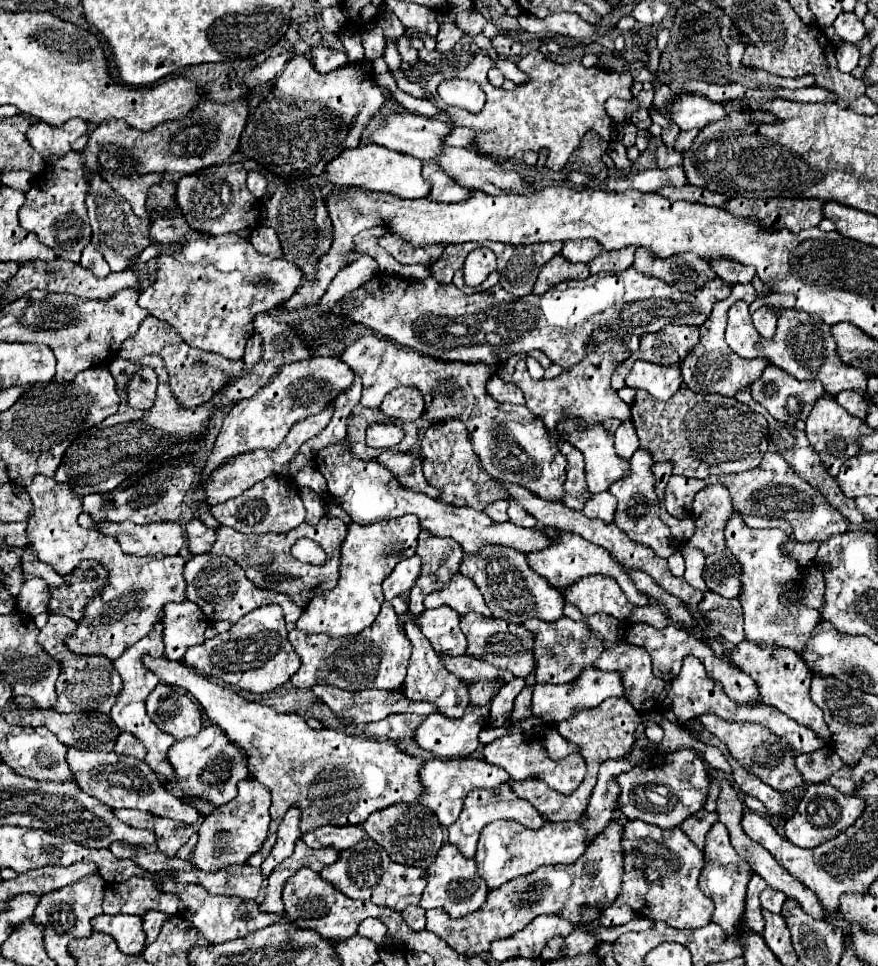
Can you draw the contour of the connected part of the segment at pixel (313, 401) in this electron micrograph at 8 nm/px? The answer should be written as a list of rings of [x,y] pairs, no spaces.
[[[311,357],[305,361],[281,365],[279,373],[275,373],[265,387],[261,387],[253,397],[233,405],[231,413],[223,421],[223,429],[217,437],[215,449],[203,471],[201,481],[209,477],[211,471],[221,465],[221,461],[229,457],[255,449],[277,449],[279,443],[285,439],[287,431],[297,421],[319,413],[325,403],[331,403],[341,391],[349,389],[351,383],[353,371],[349,371],[349,367],[337,357]]]

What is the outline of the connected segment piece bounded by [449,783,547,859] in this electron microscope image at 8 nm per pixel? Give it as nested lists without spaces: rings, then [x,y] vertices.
[[[503,783],[499,785],[497,789],[481,789],[481,791],[471,791],[467,797],[465,797],[465,803],[463,803],[463,811],[459,815],[459,819],[449,825],[449,843],[455,845],[465,857],[473,859],[475,857],[475,849],[477,849],[477,839],[483,831],[485,825],[489,825],[491,821],[497,821],[497,819],[511,819],[511,821],[517,821],[529,829],[537,829],[541,825],[545,825],[547,821],[537,813],[537,809],[533,809],[533,805],[529,805],[529,801],[523,801],[519,799],[511,785],[509,783]]]

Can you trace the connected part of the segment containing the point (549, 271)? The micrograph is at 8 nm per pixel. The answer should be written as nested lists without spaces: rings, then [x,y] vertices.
[[[555,255],[547,265],[541,267],[539,277],[533,285],[533,293],[541,293],[541,287],[553,287],[561,281],[587,279],[587,277],[589,277],[587,263],[571,263],[571,261],[565,261],[563,255]]]

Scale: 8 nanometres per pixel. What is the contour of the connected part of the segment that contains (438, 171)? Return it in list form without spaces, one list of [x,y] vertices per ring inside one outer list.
[[[433,159],[423,161],[423,177],[429,177],[427,181],[433,183],[433,189],[429,193],[431,201],[441,201],[441,203],[457,203],[465,197],[469,197],[469,189],[457,185],[453,177],[449,177]]]

